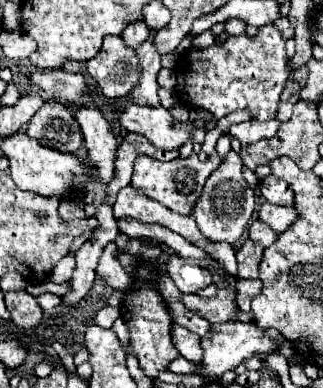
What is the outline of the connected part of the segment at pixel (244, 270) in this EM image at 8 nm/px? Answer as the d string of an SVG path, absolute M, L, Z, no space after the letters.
M246 240L244 246L236 252L238 258L238 278L256 280L258 278L258 264L262 258L264 248L252 240Z

